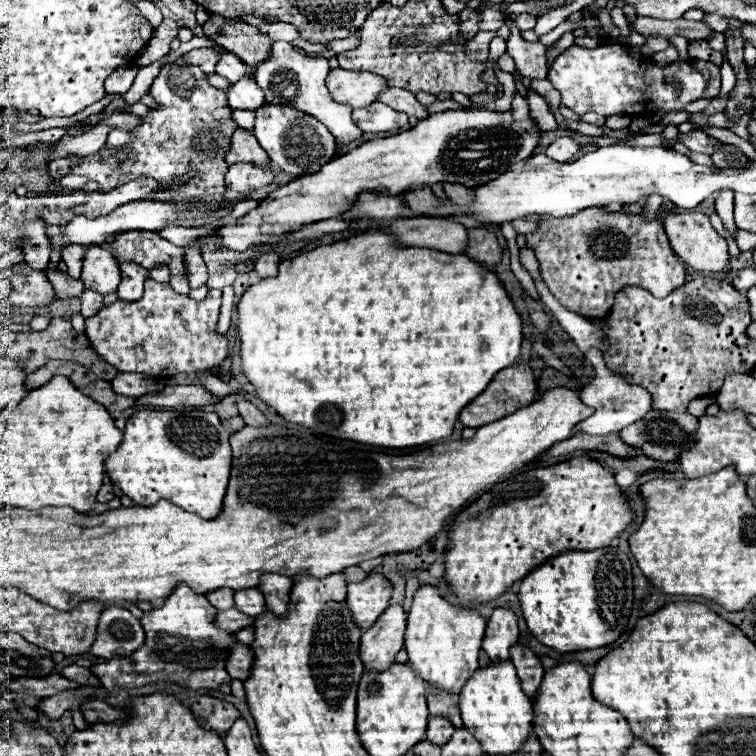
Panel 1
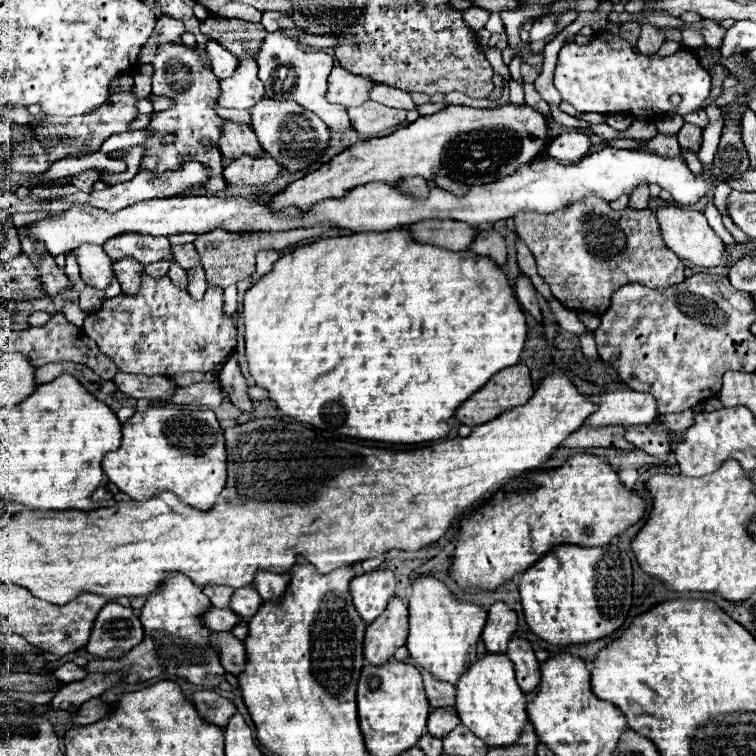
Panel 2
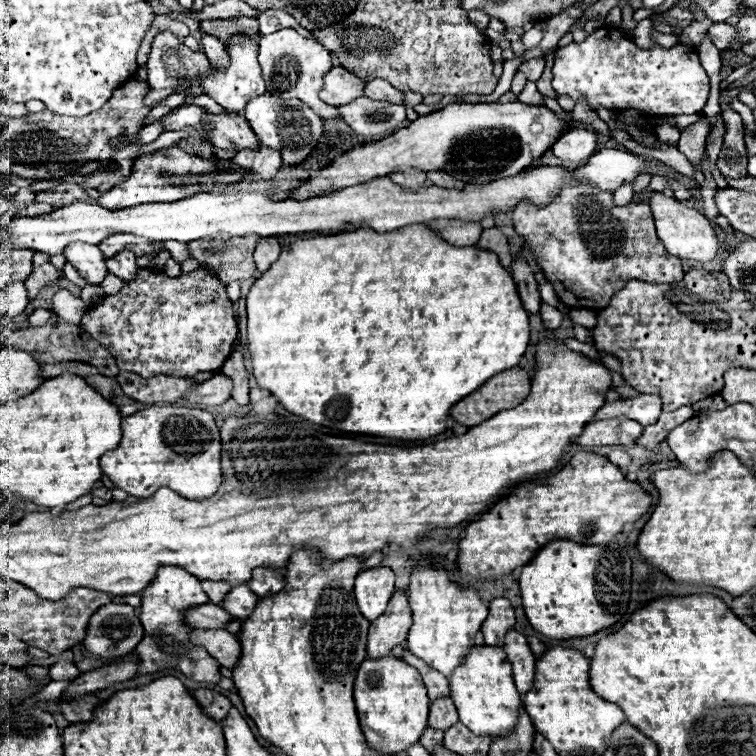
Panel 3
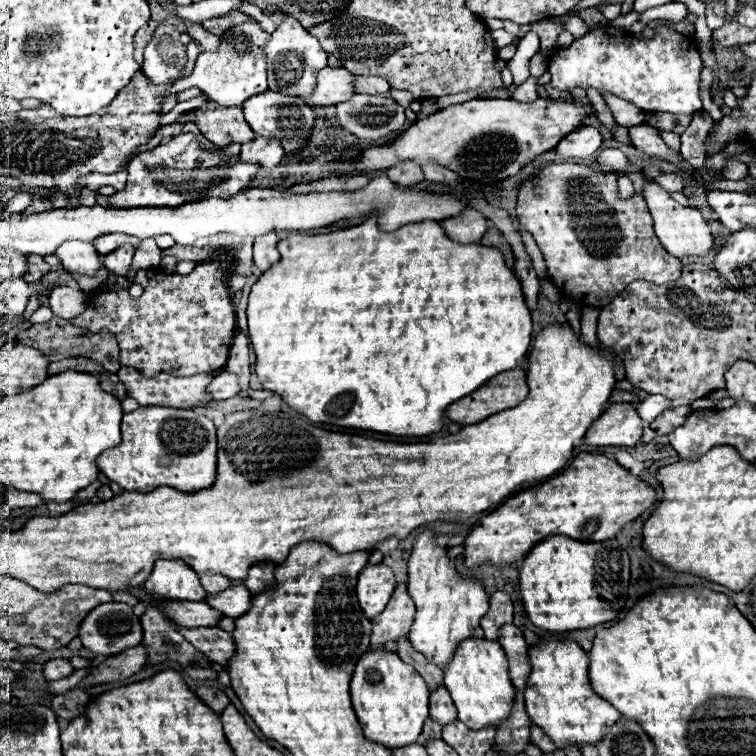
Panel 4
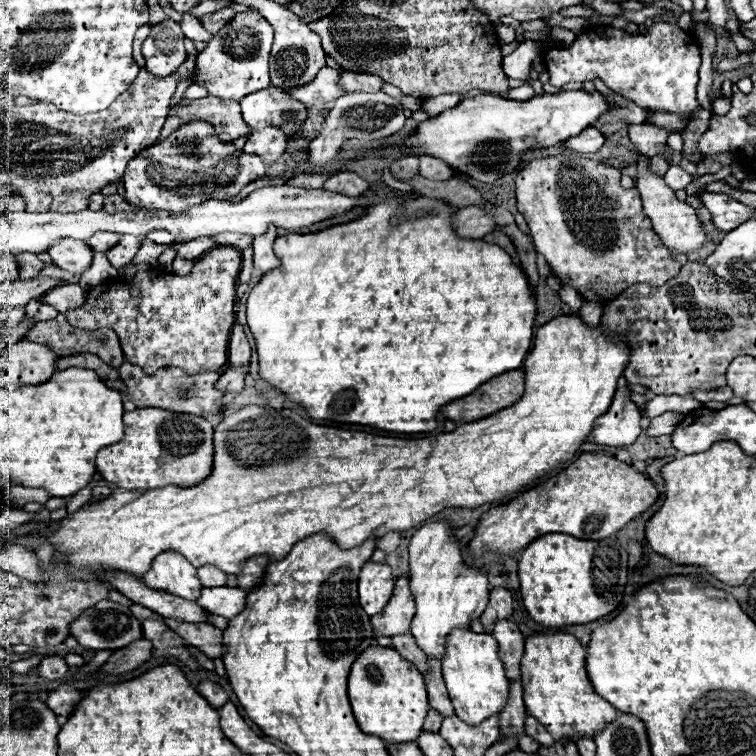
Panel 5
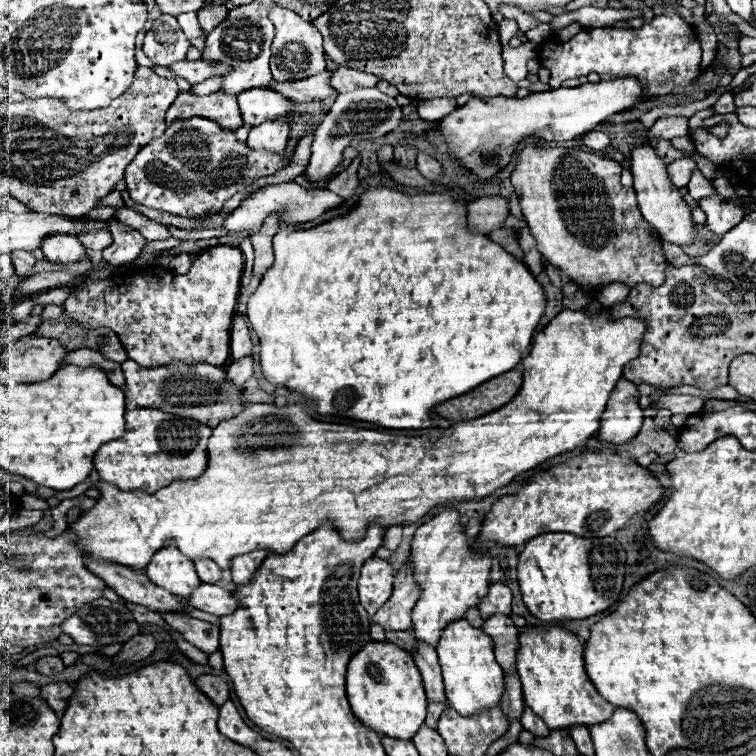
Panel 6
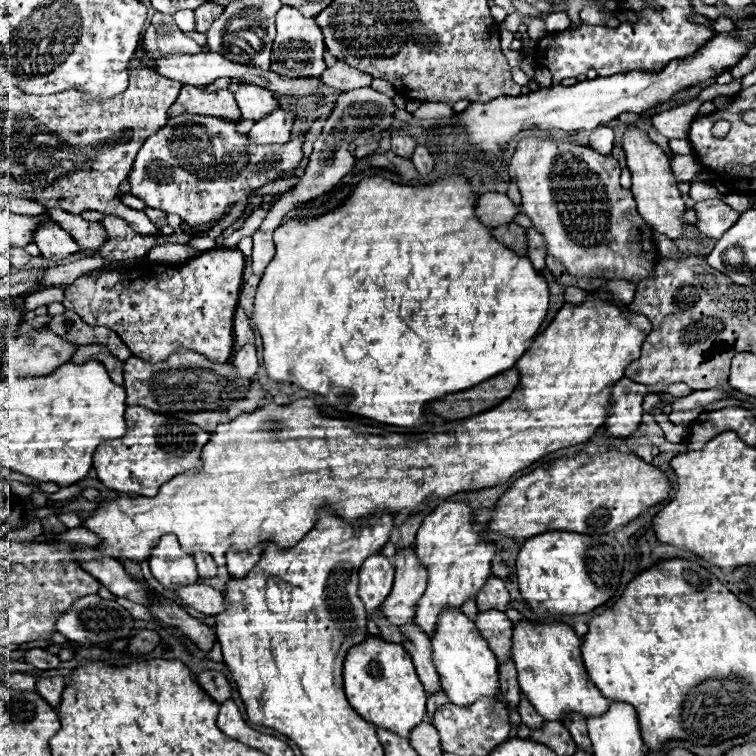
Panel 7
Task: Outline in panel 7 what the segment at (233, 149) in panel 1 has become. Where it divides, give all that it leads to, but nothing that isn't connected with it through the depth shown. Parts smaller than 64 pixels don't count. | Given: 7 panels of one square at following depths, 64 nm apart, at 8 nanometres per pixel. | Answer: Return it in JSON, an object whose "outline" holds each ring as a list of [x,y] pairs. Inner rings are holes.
{"outline":[[[182,86],[176,102],[168,110],[168,116],[180,114],[200,114],[200,116],[218,116],[226,122],[240,122],[240,110],[234,100],[234,92],[202,92],[200,86]]]}

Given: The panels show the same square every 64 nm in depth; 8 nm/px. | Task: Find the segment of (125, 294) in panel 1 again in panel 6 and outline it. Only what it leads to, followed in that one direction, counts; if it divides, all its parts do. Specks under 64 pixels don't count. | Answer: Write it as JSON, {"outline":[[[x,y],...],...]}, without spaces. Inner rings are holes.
{"outline":[[[112,220],[112,228],[110,228],[114,242],[104,248],[102,256],[106,262],[110,262],[112,266],[122,266],[126,262],[132,262],[138,258],[142,246],[146,244],[146,238],[142,238],[140,232],[126,232],[120,222]]]}

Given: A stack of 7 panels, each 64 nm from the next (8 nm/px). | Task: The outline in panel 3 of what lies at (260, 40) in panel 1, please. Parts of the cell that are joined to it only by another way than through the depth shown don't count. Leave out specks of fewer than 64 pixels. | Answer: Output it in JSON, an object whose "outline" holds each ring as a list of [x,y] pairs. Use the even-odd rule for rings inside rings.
{"outline":[[[228,18],[228,20],[202,20],[200,22],[200,30],[216,36],[222,44],[230,44],[230,38],[236,34],[248,34],[248,36],[256,36],[260,34],[260,26],[256,18]]]}

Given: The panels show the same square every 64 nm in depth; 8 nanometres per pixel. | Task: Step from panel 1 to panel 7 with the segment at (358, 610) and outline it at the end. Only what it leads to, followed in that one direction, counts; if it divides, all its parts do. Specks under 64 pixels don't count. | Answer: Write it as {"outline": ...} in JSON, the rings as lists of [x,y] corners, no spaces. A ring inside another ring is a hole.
{"outline":[[[374,554],[364,560],[360,568],[358,596],[362,598],[368,614],[374,614],[380,608],[380,604],[388,598],[392,582],[394,582],[394,566],[390,558]]]}

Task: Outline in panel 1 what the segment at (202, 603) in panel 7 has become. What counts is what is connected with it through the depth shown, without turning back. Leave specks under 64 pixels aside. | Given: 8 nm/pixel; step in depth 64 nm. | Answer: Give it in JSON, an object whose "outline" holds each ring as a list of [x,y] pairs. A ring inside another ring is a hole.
{"outline":[[[250,588],[250,590],[240,590],[234,594],[234,602],[236,608],[248,616],[258,616],[266,610],[264,606],[264,594],[258,588]]]}

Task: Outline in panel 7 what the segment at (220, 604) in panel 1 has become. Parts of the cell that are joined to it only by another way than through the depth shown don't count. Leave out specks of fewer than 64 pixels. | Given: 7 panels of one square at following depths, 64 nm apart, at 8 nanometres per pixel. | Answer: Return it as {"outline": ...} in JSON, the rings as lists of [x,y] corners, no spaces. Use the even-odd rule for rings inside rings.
{"outline":[[[196,554],[194,560],[196,560],[196,566],[198,566],[200,578],[214,578],[216,576],[216,568],[218,566],[214,564],[212,556],[208,556],[208,554]]]}

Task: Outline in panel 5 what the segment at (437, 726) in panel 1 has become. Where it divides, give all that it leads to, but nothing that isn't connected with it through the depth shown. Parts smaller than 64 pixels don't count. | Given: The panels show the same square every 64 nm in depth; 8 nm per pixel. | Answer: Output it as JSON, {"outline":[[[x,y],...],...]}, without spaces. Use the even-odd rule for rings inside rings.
{"outline":[[[428,658],[428,664],[430,664],[430,676],[426,678],[426,686],[428,686],[430,708],[440,712],[444,718],[454,716],[454,706],[452,706],[452,702],[448,698],[448,692],[446,692],[442,674],[440,674],[440,660]]]}

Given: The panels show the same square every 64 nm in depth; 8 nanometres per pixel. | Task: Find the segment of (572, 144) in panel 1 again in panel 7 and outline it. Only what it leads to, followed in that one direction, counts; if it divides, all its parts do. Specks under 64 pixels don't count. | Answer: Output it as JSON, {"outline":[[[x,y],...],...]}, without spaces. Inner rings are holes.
{"outline":[[[600,126],[596,128],[592,134],[590,134],[590,148],[600,152],[600,154],[610,154],[612,146],[614,146],[614,132],[612,128],[606,128],[606,126]]]}

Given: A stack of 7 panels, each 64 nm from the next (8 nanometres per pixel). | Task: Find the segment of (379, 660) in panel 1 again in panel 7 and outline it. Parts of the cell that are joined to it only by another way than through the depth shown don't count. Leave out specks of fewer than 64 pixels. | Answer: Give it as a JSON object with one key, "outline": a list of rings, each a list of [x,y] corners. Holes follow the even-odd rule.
{"outline":[[[412,548],[396,554],[396,578],[390,596],[382,604],[382,616],[394,624],[404,626],[414,622],[416,602],[426,588],[426,568],[418,564]]]}

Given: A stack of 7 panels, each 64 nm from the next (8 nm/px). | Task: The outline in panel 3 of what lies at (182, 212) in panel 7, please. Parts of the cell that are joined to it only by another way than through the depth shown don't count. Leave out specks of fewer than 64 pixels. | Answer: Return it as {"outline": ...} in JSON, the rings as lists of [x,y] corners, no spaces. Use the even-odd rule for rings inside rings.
{"outline":[[[178,144],[170,148],[162,148],[154,156],[140,156],[134,162],[134,170],[128,176],[126,182],[114,186],[112,190],[104,192],[100,198],[94,202],[108,208],[108,210],[120,210],[120,208],[130,208],[136,204],[146,204],[146,202],[164,202],[164,200],[180,200],[184,196],[194,196],[200,192],[224,192],[228,186],[240,182],[246,174],[236,170],[236,172],[226,172],[226,168],[232,166],[230,160],[200,160],[198,156],[188,156],[178,148]]]}

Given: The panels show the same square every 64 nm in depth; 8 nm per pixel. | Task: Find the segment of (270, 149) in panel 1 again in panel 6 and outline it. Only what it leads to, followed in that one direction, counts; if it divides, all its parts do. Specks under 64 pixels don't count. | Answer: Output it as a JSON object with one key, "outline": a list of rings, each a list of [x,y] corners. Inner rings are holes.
{"outline":[[[252,88],[238,96],[238,104],[242,110],[242,120],[250,126],[258,126],[264,120],[278,120],[284,116],[298,114],[294,110],[294,102],[280,92],[272,92],[270,88]]]}

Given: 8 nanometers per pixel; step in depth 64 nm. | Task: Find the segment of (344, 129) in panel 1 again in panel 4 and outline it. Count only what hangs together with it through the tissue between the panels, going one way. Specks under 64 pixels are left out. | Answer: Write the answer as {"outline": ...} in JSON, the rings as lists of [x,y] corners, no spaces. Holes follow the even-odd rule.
{"outline":[[[288,16],[276,32],[270,34],[268,44],[264,46],[266,54],[266,72],[268,72],[268,88],[274,92],[282,92],[284,96],[300,96],[310,98],[316,88],[316,76],[322,68],[328,66],[328,54],[318,44],[316,36],[308,34],[306,28],[294,16]]]}

